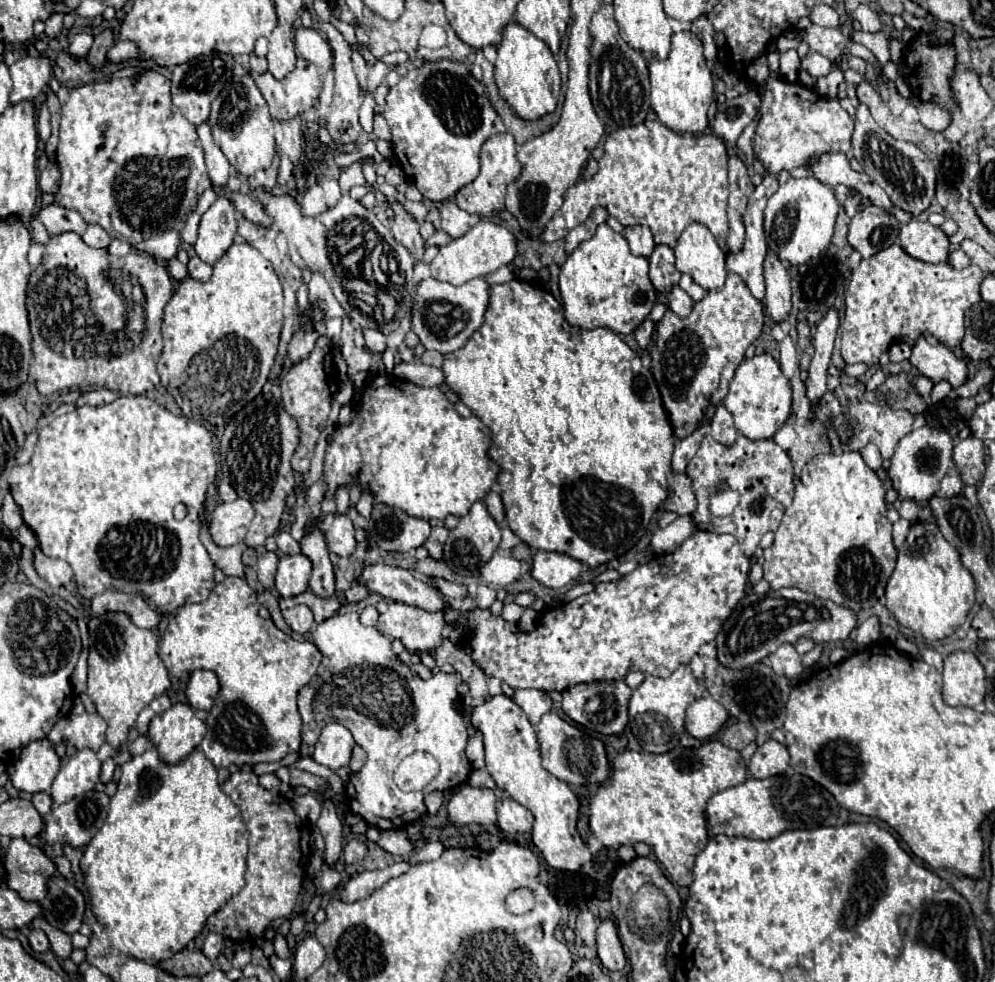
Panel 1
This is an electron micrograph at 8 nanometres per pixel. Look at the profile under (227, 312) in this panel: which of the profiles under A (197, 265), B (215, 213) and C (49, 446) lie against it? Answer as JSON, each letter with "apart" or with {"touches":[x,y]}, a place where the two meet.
{"A":{"touches":[200,280]},"B":{"touches":[222,255]},"C":{"touches":[195,421]}}

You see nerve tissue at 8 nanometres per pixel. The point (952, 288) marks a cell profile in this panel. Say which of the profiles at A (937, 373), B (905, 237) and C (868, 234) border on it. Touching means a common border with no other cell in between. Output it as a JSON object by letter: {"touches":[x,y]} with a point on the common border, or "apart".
{"A":{"touches":[934,337]},"B":{"touches":[919,259]},"C":{"touches":[880,250]}}

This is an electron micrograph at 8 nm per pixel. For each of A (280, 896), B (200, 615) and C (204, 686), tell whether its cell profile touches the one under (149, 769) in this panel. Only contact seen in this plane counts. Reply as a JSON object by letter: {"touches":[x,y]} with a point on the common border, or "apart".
{"A":{"touches":[246,854]},"B":{"touches":[208,758]},"C":"apart"}

